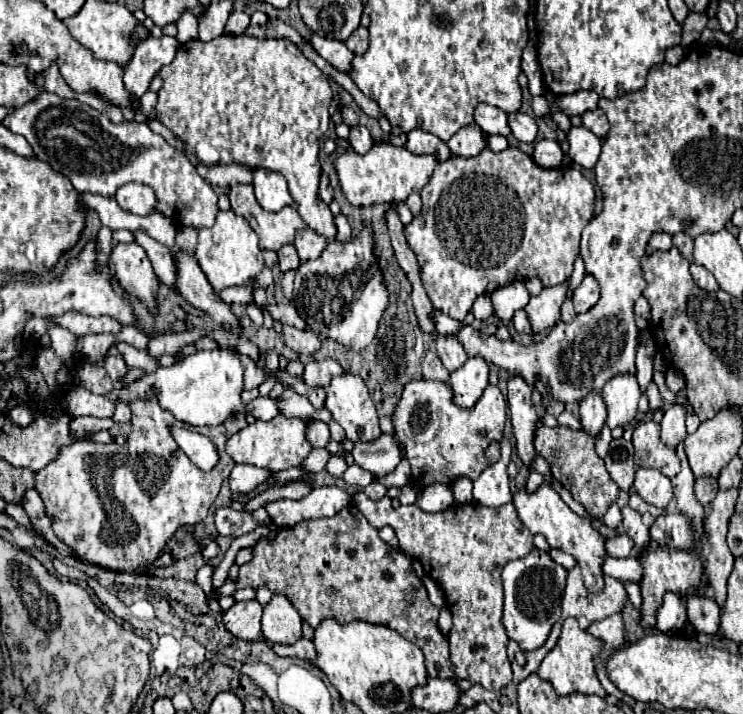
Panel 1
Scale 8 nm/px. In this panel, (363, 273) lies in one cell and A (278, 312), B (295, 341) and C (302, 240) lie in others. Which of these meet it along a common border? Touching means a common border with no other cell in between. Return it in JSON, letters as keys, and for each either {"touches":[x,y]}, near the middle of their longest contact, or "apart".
{"A":{"touches":[300,315]},"B":{"touches":[315,333]},"C":{"touches":[317,256]}}

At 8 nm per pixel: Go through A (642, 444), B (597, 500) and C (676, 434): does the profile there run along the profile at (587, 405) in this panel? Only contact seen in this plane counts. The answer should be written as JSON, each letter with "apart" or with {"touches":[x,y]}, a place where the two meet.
{"A":"apart","B":{"touches":[588,433]},"C":"apart"}

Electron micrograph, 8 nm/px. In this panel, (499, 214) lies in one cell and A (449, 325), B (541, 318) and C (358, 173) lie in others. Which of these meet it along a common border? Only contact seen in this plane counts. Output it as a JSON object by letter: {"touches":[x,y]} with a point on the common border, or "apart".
{"A":{"touches":[448,315]},"B":{"touches":[556,284]},"C":{"touches":[429,176]}}

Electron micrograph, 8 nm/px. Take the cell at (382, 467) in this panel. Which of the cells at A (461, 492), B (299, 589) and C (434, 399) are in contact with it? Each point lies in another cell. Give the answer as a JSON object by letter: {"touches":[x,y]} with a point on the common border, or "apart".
{"A":"apart","B":"apart","C":{"touches":[398,446]}}

